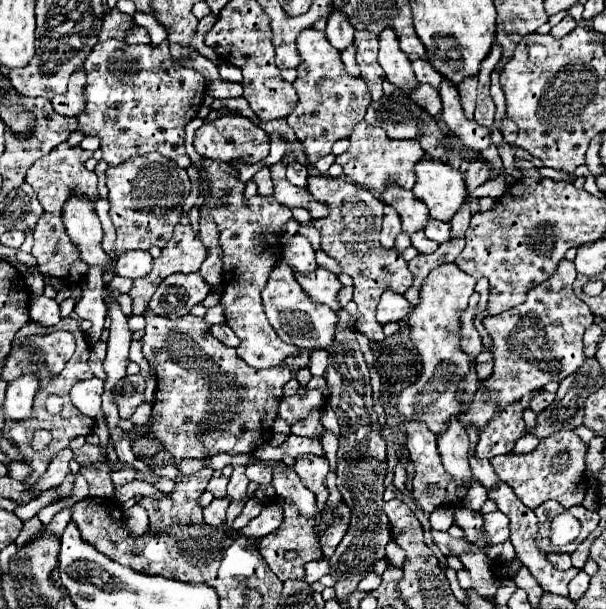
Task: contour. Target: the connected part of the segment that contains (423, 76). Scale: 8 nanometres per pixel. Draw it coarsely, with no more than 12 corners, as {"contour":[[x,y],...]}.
{"contour":[[413,61],[419,83],[439,87],[441,77],[427,61]]}

